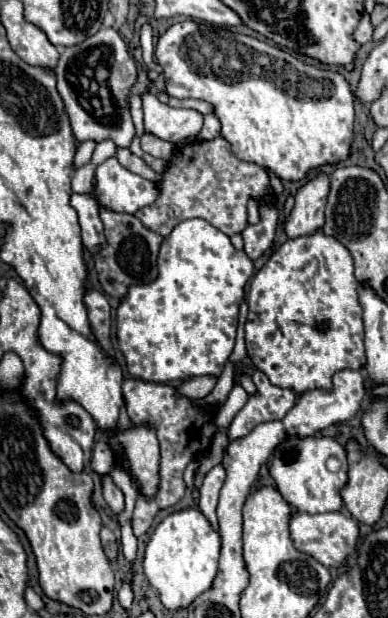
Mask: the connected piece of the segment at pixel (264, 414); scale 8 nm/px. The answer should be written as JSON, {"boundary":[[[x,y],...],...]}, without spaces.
{"boundary":[[[255,371],[253,381],[257,391],[249,395],[245,407],[233,417],[227,429],[229,441],[249,435],[259,423],[281,421],[287,415],[287,411],[291,411],[297,403],[297,395],[291,389],[279,389],[271,385],[263,371]]]}

